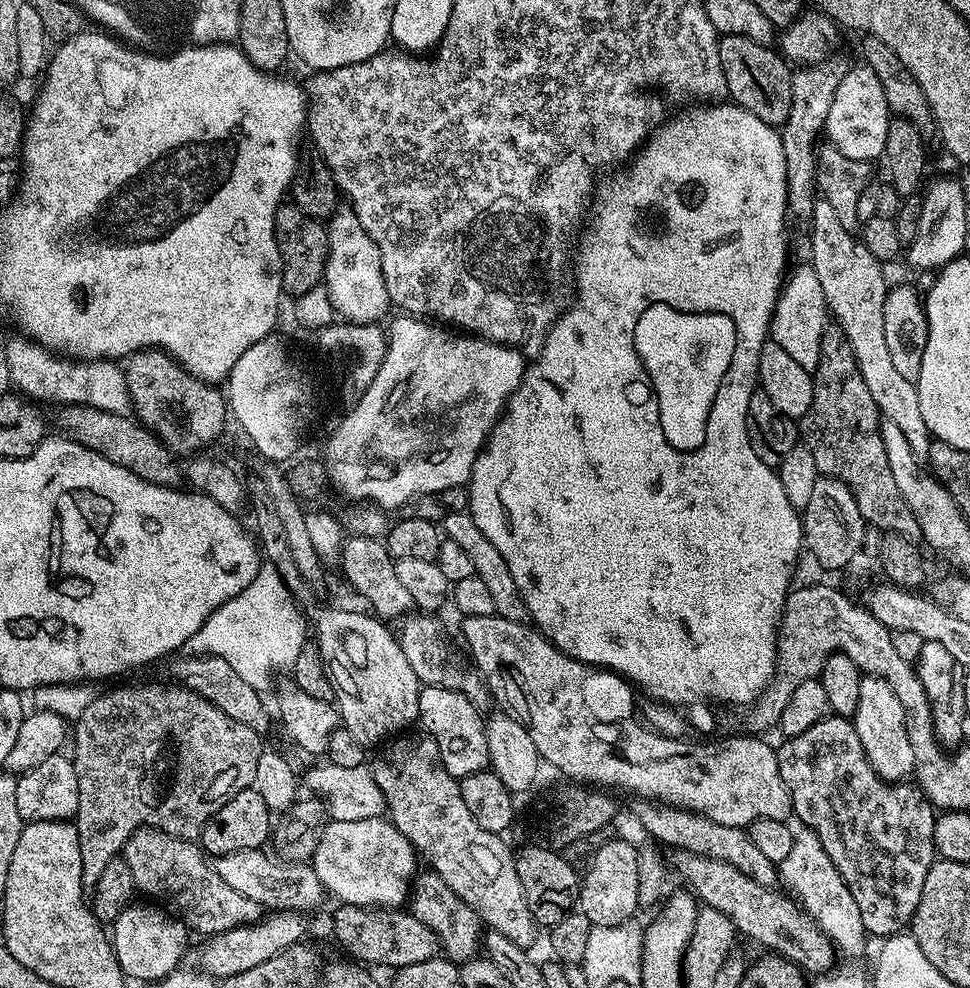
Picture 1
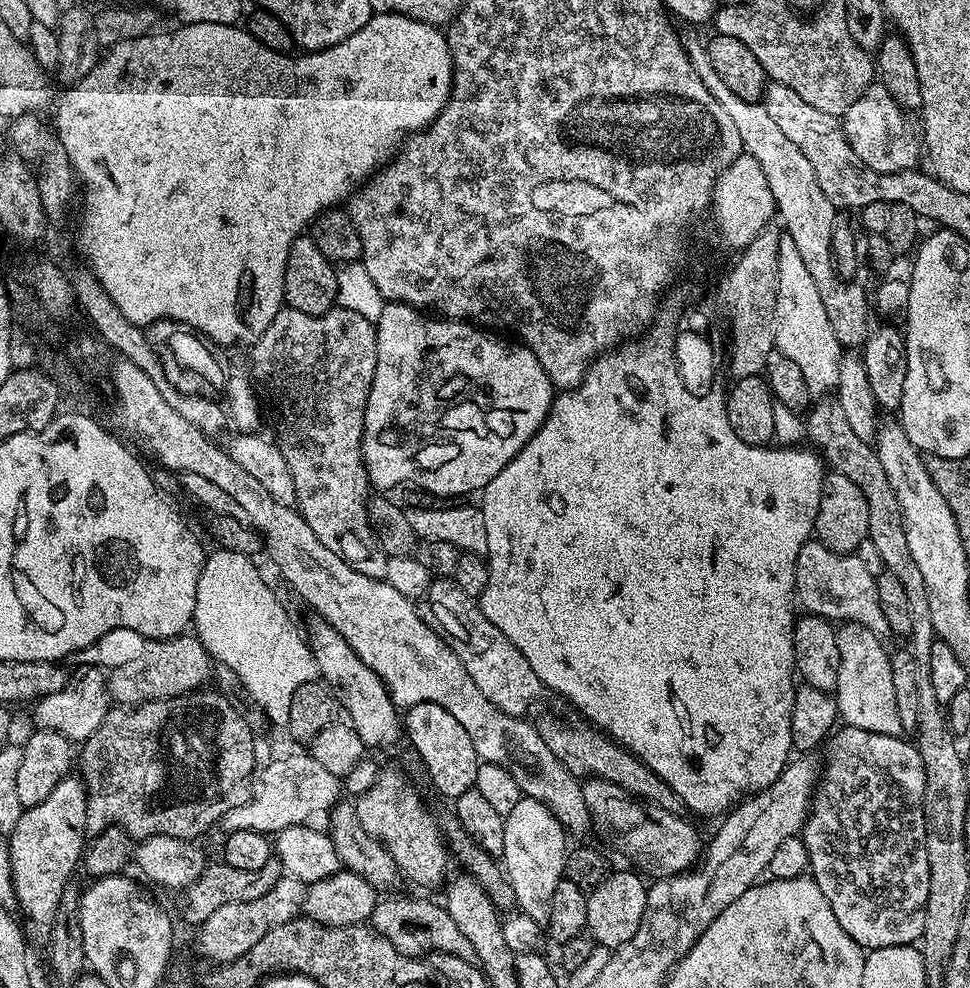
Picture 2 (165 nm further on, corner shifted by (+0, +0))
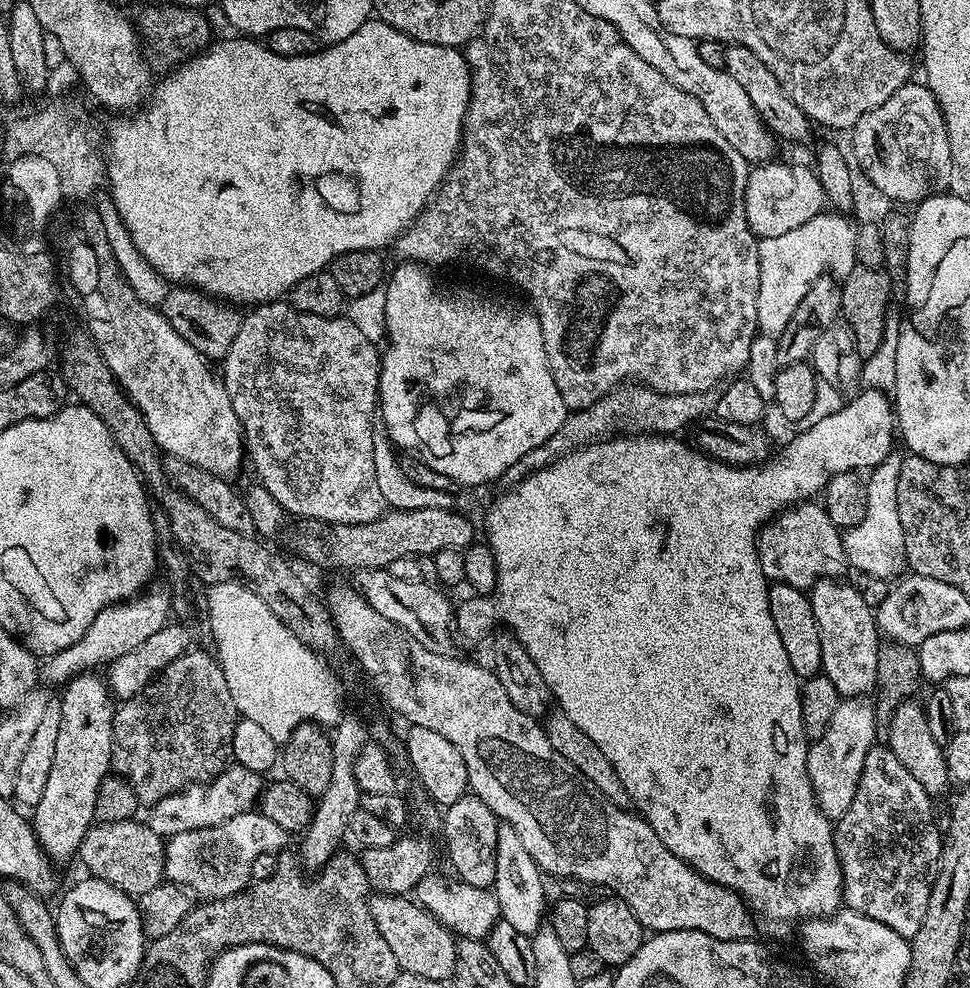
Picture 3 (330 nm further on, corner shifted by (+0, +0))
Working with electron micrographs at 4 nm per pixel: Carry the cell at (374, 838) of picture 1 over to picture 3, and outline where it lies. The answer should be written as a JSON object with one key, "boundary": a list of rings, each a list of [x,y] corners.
{"boundary":[[[259,810],[243,812],[218,826],[186,830],[167,837],[164,875],[171,883],[200,895],[205,901],[239,897],[251,883],[254,858],[267,852],[279,853],[287,840],[290,833],[270,822]]]}

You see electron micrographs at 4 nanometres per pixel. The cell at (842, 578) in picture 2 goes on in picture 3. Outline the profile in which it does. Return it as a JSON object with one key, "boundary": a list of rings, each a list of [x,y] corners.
{"boundary":[[[801,502],[772,517],[761,527],[756,537],[756,553],[762,566],[762,574],[769,582],[789,584],[795,588],[811,590],[820,580],[843,577],[844,568],[849,567],[847,554],[844,553],[841,529],[830,522],[830,514],[826,514],[823,503]]]}

